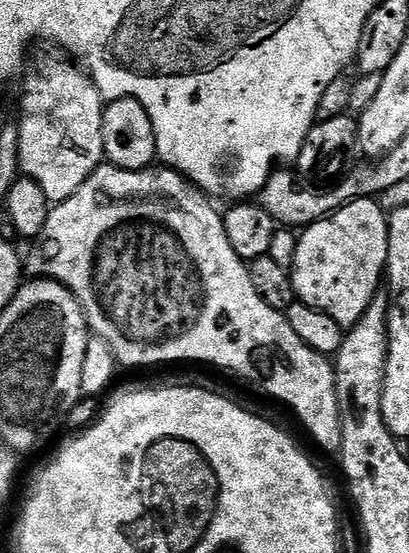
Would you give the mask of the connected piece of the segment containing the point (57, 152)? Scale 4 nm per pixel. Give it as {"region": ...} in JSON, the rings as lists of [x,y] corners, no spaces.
{"region":[[[37,45],[31,51],[23,75],[18,152],[23,177],[34,179],[38,188],[46,192],[49,203],[55,204],[74,196],[105,161],[102,116],[106,103],[96,87],[95,78],[79,65],[71,66],[69,55],[63,49],[47,50],[44,46],[47,45]]]}

